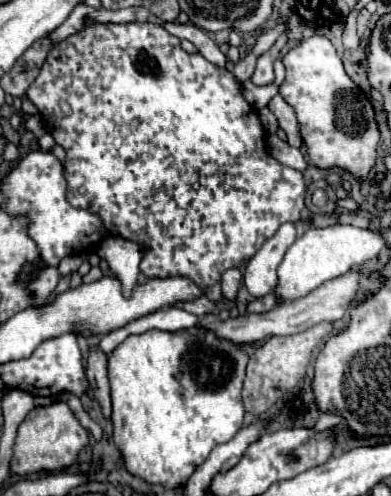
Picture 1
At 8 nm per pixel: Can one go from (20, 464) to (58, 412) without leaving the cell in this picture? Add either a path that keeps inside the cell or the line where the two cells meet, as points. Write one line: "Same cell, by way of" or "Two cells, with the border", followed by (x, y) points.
Same cell, by way of (53, 431)

